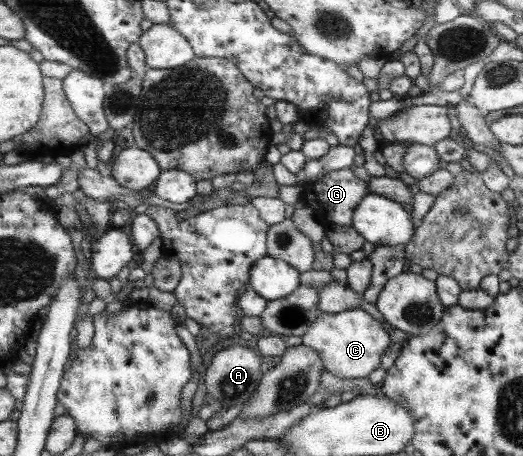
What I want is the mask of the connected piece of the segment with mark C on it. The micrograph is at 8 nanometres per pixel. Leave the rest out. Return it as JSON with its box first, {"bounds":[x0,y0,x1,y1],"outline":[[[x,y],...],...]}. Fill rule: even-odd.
{"bounds":[301,309,391,379],"outline":[[[360,309],[345,310],[337,314],[317,314],[317,319],[301,335],[301,343],[314,350],[314,353],[321,361],[324,370],[330,372],[333,376],[342,379],[360,379],[367,378],[369,373],[380,367],[379,358],[385,348],[391,345],[387,331],[381,327],[381,322],[373,320],[367,312]]]}

